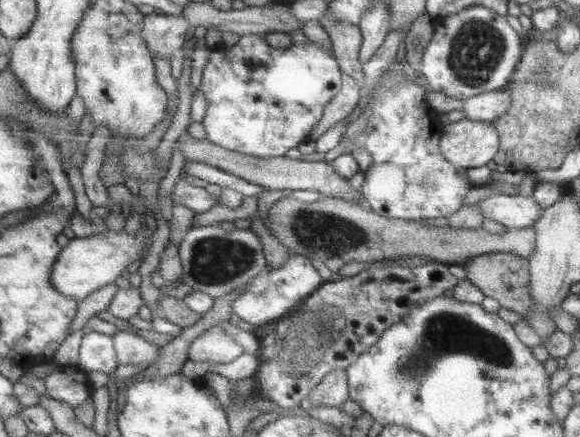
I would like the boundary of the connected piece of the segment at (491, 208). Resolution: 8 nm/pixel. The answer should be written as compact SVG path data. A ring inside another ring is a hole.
M495 194L479 201L476 206L482 218L494 220L505 228L526 228L534 225L541 216L542 208L536 206L532 196L508 196Z

